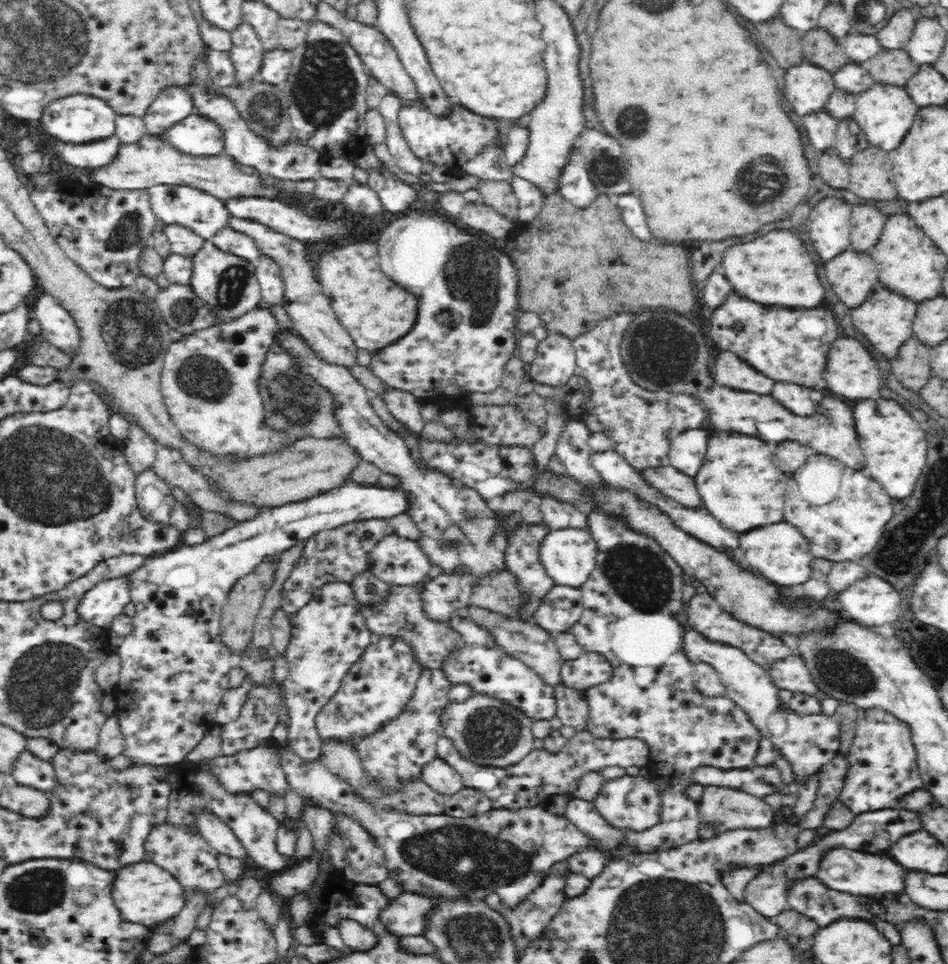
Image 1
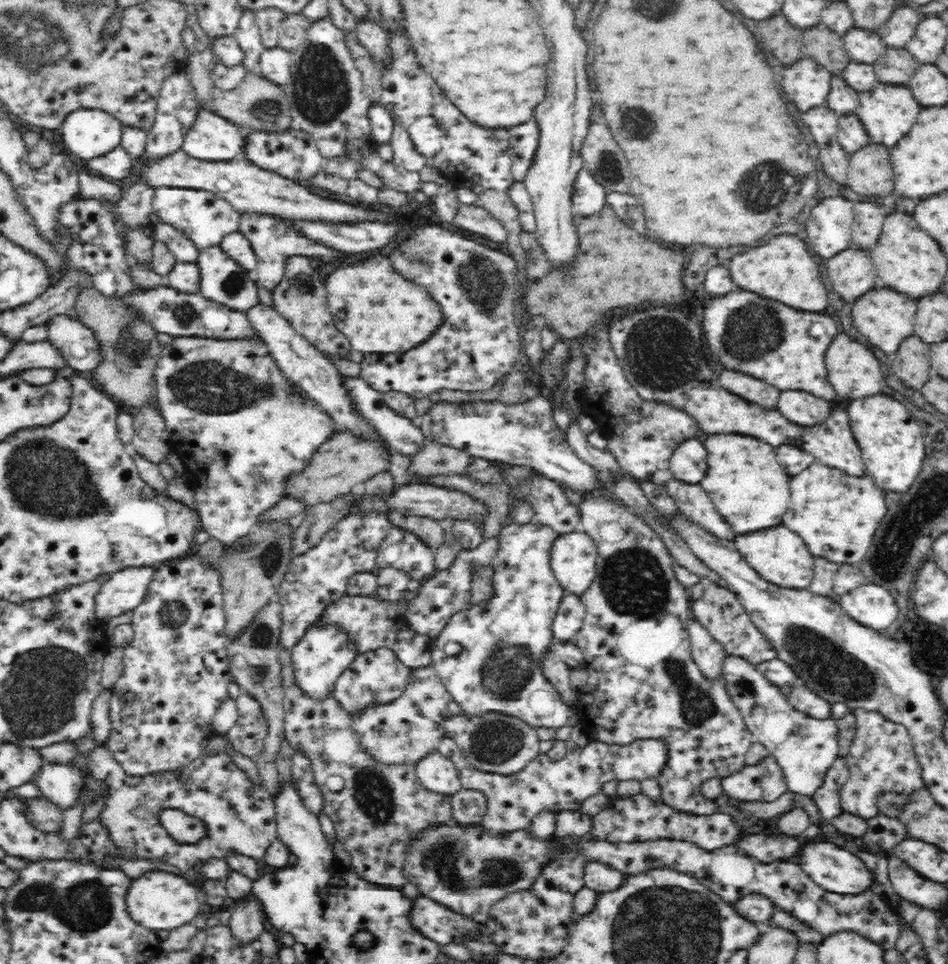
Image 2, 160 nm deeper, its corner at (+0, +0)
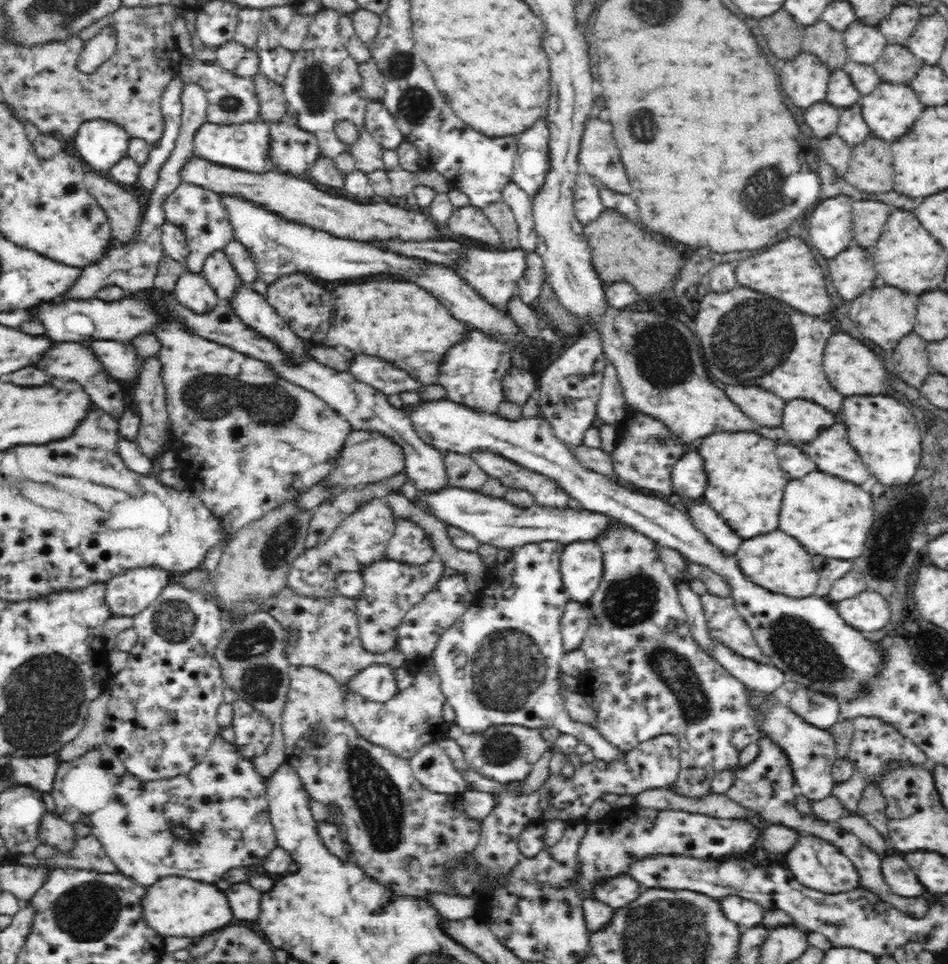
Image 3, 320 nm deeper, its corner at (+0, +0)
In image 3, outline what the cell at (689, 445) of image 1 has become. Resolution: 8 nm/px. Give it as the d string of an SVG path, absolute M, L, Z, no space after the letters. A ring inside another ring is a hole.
M688 450L676 464L672 472L673 496L696 500L705 496L708 482L704 468L704 458L696 450Z

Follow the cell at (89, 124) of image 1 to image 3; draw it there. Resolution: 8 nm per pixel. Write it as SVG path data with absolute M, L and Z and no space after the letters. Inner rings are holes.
M95 118L82 121L72 138L84 162L94 170L109 170L127 154L130 136L119 124Z

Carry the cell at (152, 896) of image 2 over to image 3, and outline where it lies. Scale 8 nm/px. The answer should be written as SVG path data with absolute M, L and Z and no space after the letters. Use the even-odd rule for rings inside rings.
M163 876L161 879L155 880L149 887L145 887L144 898L140 900L140 907L146 925L164 938L188 937L195 941L202 935L206 935L207 932L223 929L234 920L233 911L222 890L216 885L201 883L185 876Z

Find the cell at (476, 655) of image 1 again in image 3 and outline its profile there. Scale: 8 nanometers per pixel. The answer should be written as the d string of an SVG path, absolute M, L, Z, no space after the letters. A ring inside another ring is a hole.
M543 540L532 541L518 546L498 549L495 563L488 570L486 587L479 594L472 604L460 615L456 623L452 624L448 630L445 630L437 642L435 649L432 651L431 659L433 668L437 672L440 679L441 689L444 693L447 703L452 707L456 714L455 723L464 728L466 732L476 732L484 730L491 726L491 724L516 724L521 727L540 729L552 727L564 734L572 734L579 742L588 745L594 756L606 761L611 761L619 757L623 751L613 747L592 725L582 723L580 721L572 720L570 713L564 707L564 697L560 694L557 683L557 676L561 672L560 659L565 653L563 640L560 632L560 621L564 612L564 607L569 601L568 593L564 590L563 582L560 576L560 556L564 545L557 540ZM456 652L460 652L466 656L466 664L463 667L457 667L453 662Z

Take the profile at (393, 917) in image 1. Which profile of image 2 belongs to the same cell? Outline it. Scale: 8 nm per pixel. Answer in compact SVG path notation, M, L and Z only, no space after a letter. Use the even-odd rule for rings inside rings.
M424 895L412 900L408 923L414 931L438 946L454 943L454 938L459 936L470 936L479 927L474 921Z

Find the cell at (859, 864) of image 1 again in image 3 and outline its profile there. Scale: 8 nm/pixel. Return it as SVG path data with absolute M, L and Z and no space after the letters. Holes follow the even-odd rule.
M802 834L796 846L785 854L790 871L800 883L819 892L842 893L852 892L860 887L860 873L856 865L836 845L826 839L810 834Z

